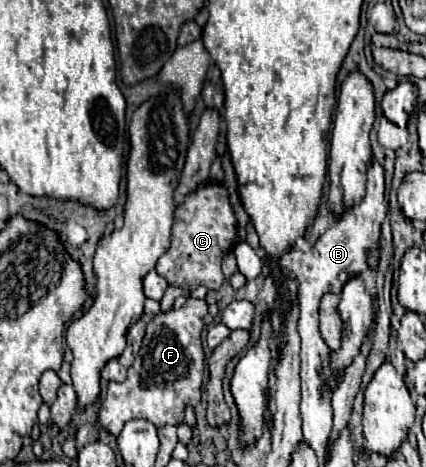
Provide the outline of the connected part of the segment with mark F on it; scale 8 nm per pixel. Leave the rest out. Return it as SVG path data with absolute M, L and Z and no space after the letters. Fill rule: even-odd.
M187 298L183 308L169 310L161 314L157 326L157 316L147 322L147 334L143 346L127 370L125 382L111 382L107 388L105 402L99 410L99 422L111 434L119 436L125 422L133 418L145 418L157 428L165 424L177 426L183 422L185 404L197 406L201 400L201 378L203 378L203 348L201 348L201 330L203 316L207 314L205 300Z

